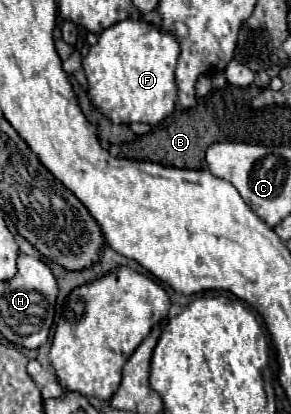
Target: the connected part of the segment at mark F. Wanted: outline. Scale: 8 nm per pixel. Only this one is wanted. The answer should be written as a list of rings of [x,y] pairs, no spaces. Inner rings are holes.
[[[125,19],[105,29],[83,59],[91,101],[113,123],[155,125],[173,113],[177,103],[175,63],[179,43],[169,31],[161,31],[143,19]]]

